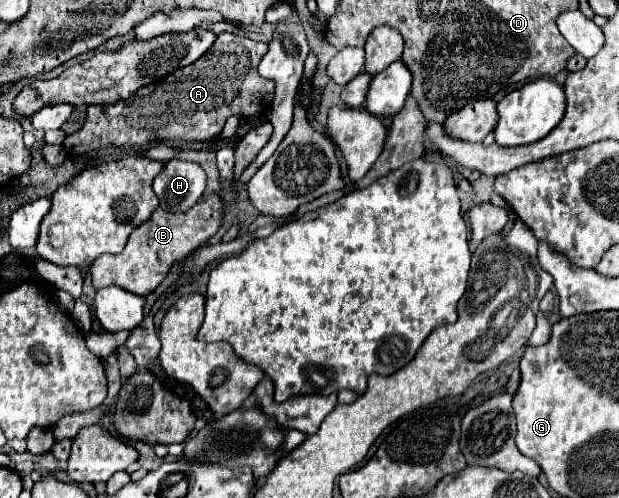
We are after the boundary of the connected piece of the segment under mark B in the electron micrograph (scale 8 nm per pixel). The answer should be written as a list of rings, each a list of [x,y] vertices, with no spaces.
[[[212,195],[204,201],[198,201],[192,209],[186,213],[168,213],[164,209],[156,209],[148,221],[144,221],[140,227],[134,229],[130,235],[130,241],[126,243],[126,249],[118,255],[102,255],[92,263],[90,275],[92,285],[96,289],[118,285],[130,293],[146,297],[150,291],[154,291],[166,273],[170,271],[172,263],[180,261],[188,253],[192,253],[196,247],[206,243],[220,227],[222,219],[222,199],[220,195]]]

